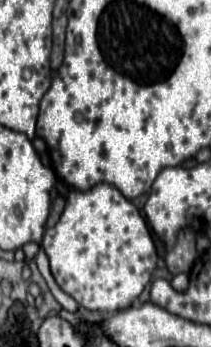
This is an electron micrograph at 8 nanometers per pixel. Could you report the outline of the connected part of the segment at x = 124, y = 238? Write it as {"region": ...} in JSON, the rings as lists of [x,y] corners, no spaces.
{"region":[[[99,183],[89,191],[71,187],[61,219],[45,231],[41,245],[51,257],[51,273],[57,285],[89,311],[115,313],[127,309],[157,267],[157,247],[144,216],[109,183]]]}

